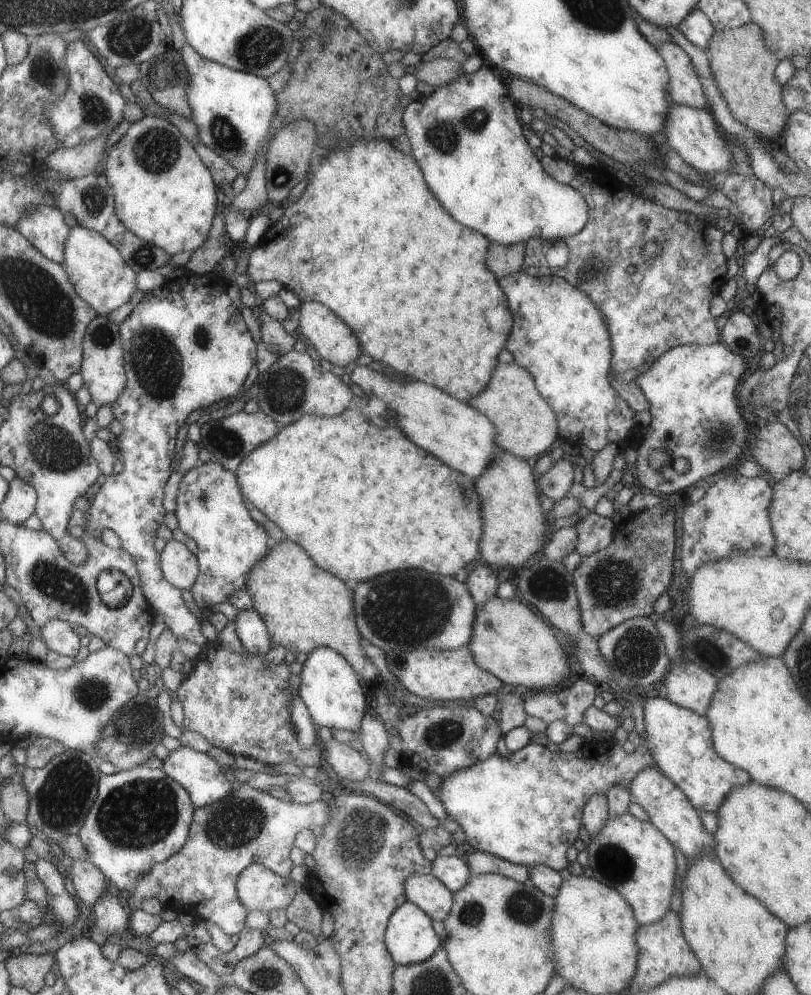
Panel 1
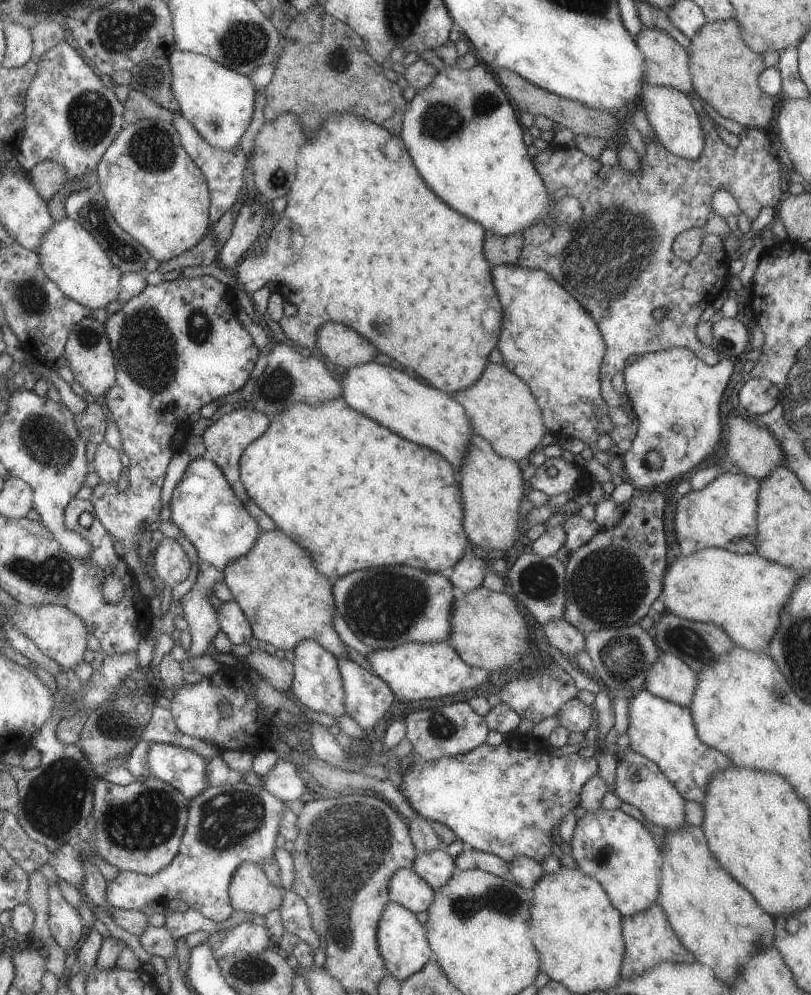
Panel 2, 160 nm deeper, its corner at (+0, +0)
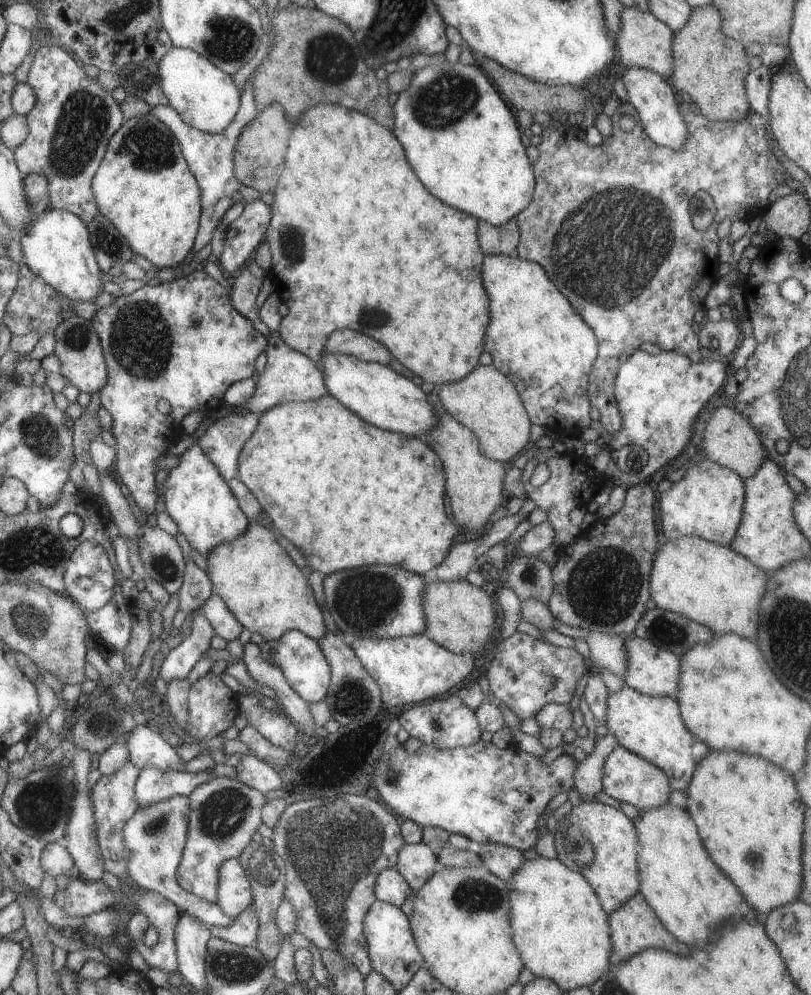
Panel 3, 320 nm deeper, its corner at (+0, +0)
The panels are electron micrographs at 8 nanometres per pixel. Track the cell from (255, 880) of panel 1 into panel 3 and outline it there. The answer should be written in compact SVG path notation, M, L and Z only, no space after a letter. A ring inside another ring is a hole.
M233 857L221 862L218 868L216 899L221 912L229 918L236 917L247 905L252 904L249 881L239 864Z

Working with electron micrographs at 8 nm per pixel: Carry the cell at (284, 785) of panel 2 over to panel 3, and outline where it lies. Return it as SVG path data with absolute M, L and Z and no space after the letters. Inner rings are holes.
M251 753L241 755L240 762L234 769L235 779L262 795L269 790L277 790L283 787L283 782L279 779L279 774L275 768L259 760Z

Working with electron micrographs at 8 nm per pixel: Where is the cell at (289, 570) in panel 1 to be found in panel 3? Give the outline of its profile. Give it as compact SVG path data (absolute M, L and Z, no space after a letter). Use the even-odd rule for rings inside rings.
M251 520L243 534L239 534L231 542L215 546L213 552L207 554L206 565L206 574L214 589L213 593L224 601L237 622L251 634L255 632L265 641L277 641L283 632L298 630L317 641L327 632L305 571L295 566L287 552L275 540L275 535L258 522Z

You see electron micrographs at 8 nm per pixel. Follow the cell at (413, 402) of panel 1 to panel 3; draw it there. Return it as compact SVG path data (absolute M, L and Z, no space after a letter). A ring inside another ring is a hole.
M327 351L324 353L319 360L319 370L328 395L332 395L365 423L380 430L417 438L427 444L429 430L437 424L437 416L433 406L427 402L427 394L387 365L364 362L343 354L331 354Z

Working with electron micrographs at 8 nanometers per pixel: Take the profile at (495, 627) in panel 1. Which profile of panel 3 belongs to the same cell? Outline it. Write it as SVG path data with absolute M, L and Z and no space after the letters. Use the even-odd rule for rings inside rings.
M426 575L425 590L421 596L421 606L425 614L423 636L433 640L453 654L483 655L488 645L495 641L495 631L501 612L496 600L482 588L471 586L464 579L455 582L439 582L434 576Z

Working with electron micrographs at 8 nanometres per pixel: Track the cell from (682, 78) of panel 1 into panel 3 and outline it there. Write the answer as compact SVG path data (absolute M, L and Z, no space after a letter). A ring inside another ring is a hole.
M622 6L619 12L620 28L614 39L614 46L621 64L647 68L667 79L672 70L673 31L648 11Z

